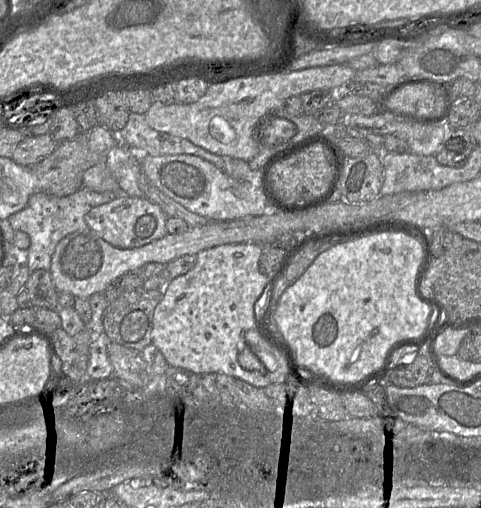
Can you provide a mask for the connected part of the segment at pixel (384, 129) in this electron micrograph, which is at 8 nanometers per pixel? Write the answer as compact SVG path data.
M344 113L342 124L367 128L380 135L394 135L404 140L408 152L420 156L435 156L445 139L446 123L414 123L392 116L370 116Z

